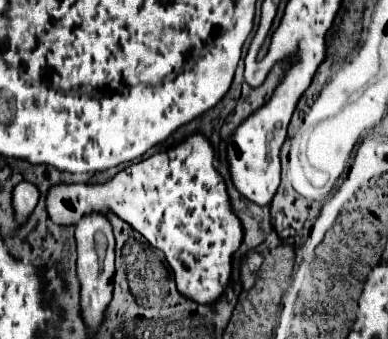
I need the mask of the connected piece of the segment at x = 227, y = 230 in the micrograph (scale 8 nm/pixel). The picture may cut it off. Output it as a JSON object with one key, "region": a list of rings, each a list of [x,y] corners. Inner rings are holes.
{"region":[[[203,133],[187,135],[179,145],[155,153],[103,185],[57,185],[47,195],[47,211],[57,225],[75,225],[87,211],[115,211],[123,221],[163,251],[181,295],[211,305],[225,293],[231,261],[243,243],[243,227],[233,211],[225,179],[213,167],[215,151]]]}

